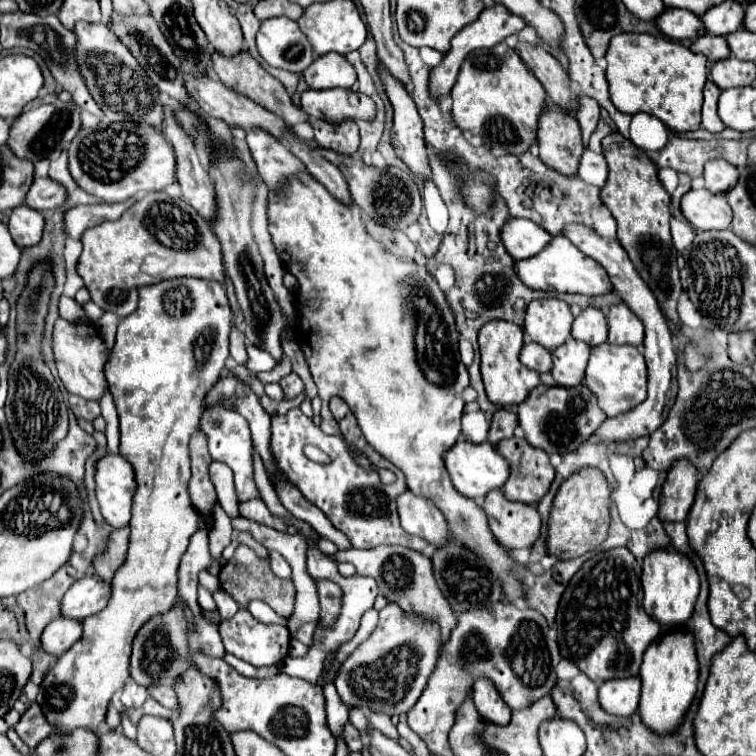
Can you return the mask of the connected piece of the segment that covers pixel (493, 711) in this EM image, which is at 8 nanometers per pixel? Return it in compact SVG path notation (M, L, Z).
M476 678L474 680L474 688L472 688L472 698L474 704L478 708L478 712L500 726L506 726L510 722L510 708L508 704L502 700L502 696L498 694L494 682L490 678Z

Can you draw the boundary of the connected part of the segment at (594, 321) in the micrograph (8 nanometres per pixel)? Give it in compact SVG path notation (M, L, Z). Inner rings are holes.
M594 306L584 308L582 314L572 324L572 336L590 346L604 344L608 338L608 324L604 312Z

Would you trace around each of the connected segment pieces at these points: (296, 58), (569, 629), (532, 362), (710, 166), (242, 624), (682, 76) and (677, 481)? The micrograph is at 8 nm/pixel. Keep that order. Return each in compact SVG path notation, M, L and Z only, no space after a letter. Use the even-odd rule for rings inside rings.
M286 16L262 22L256 36L260 56L274 68L302 74L312 62L312 46L298 24Z
M624 546L598 552L582 564L562 594L556 616L560 654L592 680L638 676L646 646L660 636L658 622L642 606L636 568L636 558Z
M528 342L522 348L520 362L536 372L550 372L552 370L552 352L540 346L538 342Z
M722 158L710 160L706 162L704 178L706 178L706 190L710 190L712 194L730 192L738 182L738 168Z
M238 610L234 618L220 624L220 636L226 652L242 658L254 666L274 666L288 656L290 648L290 632L284 626L266 626L258 622L248 610Z
M620 34L610 40L608 52L606 52L608 68L606 68L606 80L610 88L610 100L612 104L626 114L638 114L646 112L656 118L660 118L672 132L690 132L698 130L702 116L702 90L706 84L706 58L702 54L694 54L680 42L652 36L652 34Z
M680 458L672 464L660 496L658 516L662 520L686 520L696 496L696 474L696 466L686 458Z

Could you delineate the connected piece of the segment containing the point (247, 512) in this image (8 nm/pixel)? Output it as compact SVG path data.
M260 498L250 500L250 502L242 502L240 504L240 514L244 518L248 518L248 520L266 524L266 526L270 526L274 530L286 530L288 528L288 522L284 518L280 518L280 516L274 516Z

